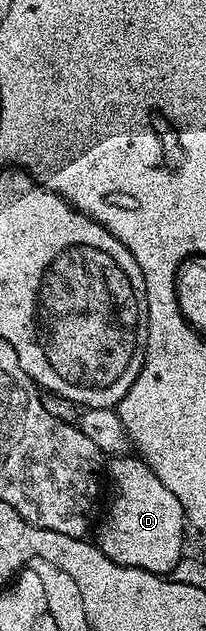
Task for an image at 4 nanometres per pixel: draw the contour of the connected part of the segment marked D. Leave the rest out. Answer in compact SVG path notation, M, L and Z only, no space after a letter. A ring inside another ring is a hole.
M136 454L111 457L106 464L106 480L112 483L112 501L100 524L98 547L102 554L122 566L157 574L171 573L168 571L184 552L186 521L178 498L162 486L158 474Z

